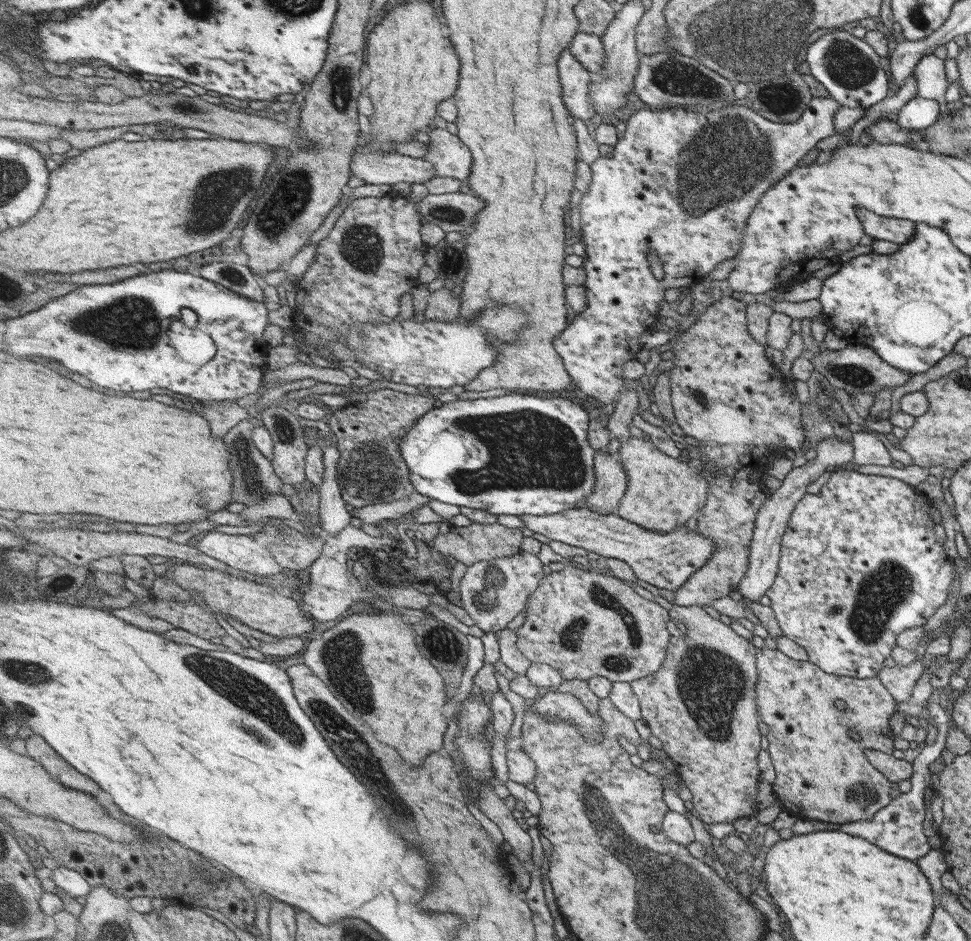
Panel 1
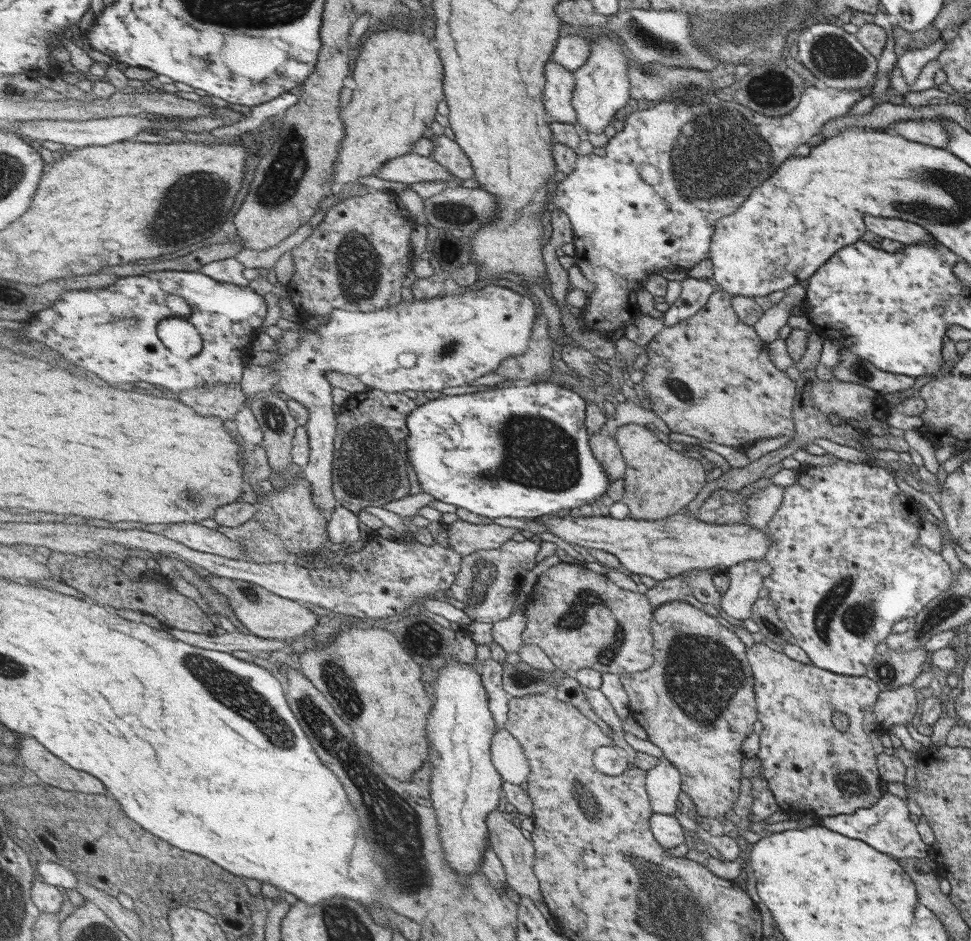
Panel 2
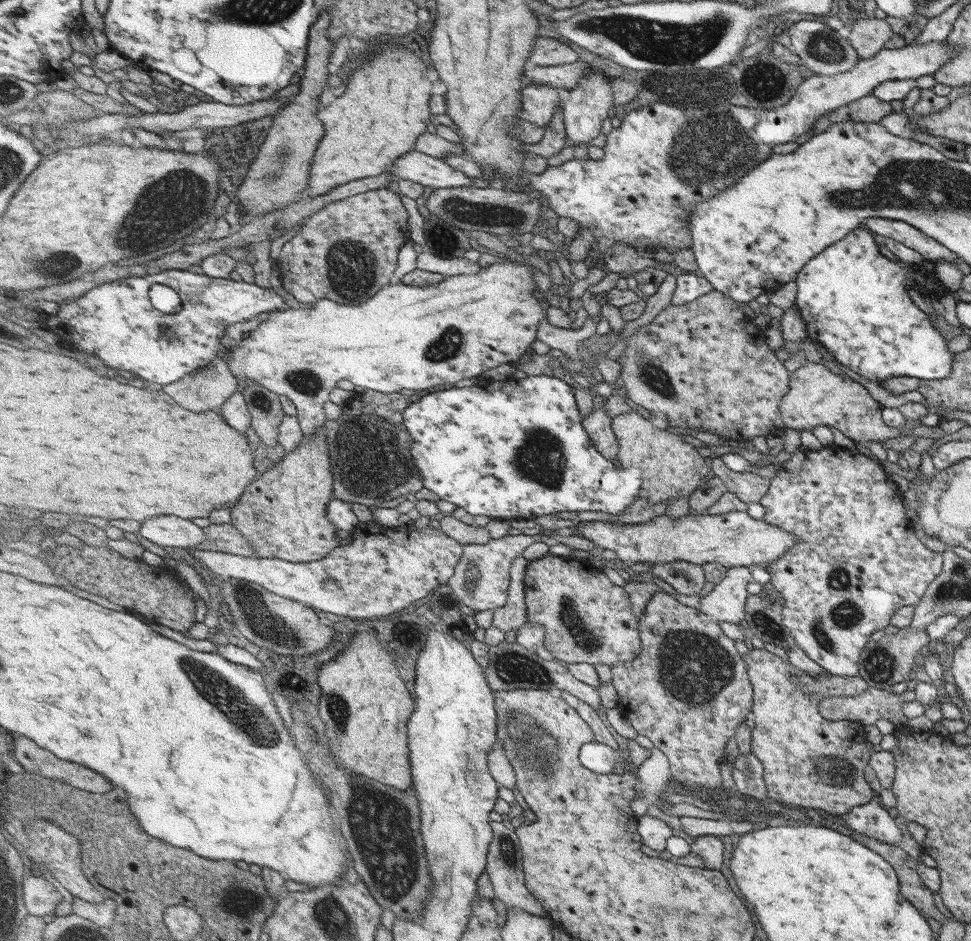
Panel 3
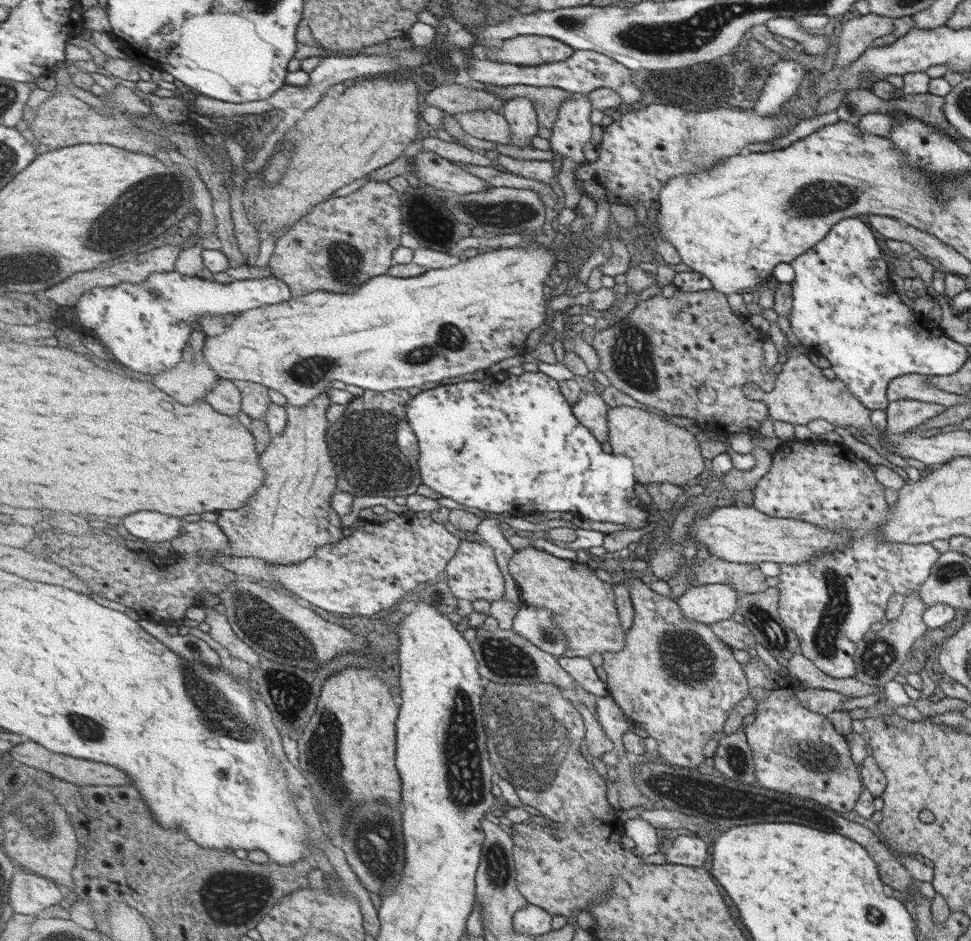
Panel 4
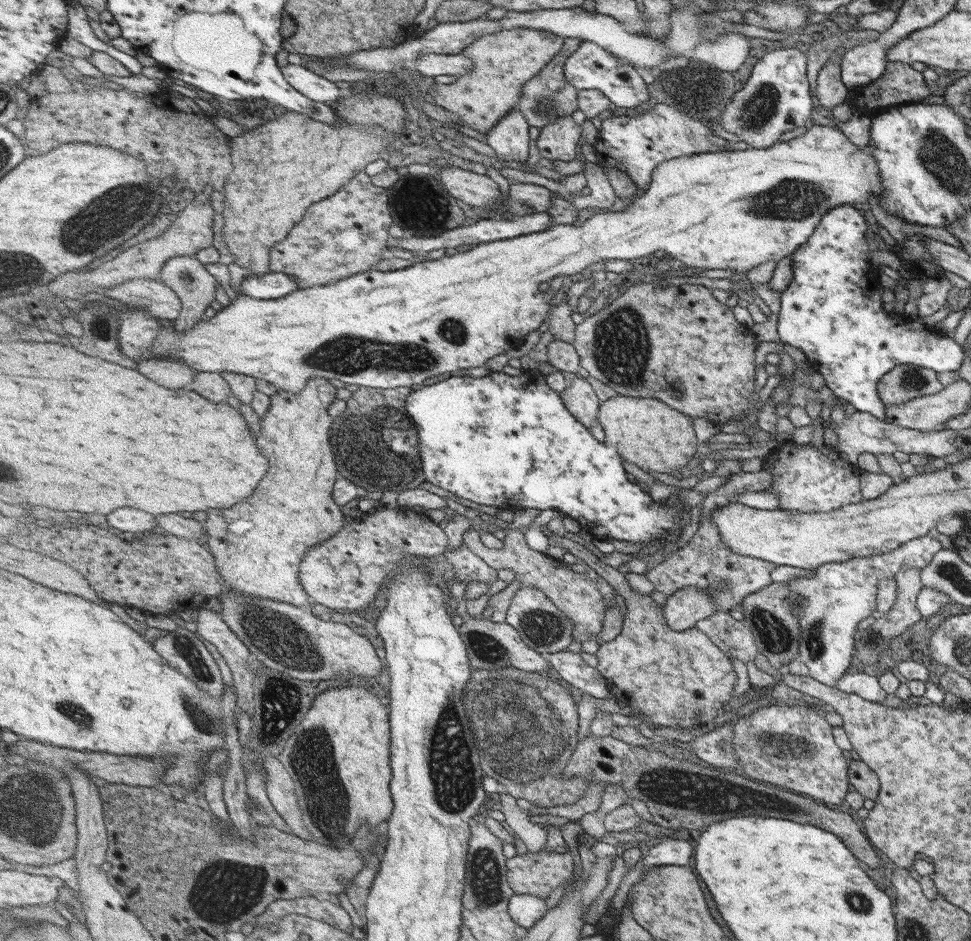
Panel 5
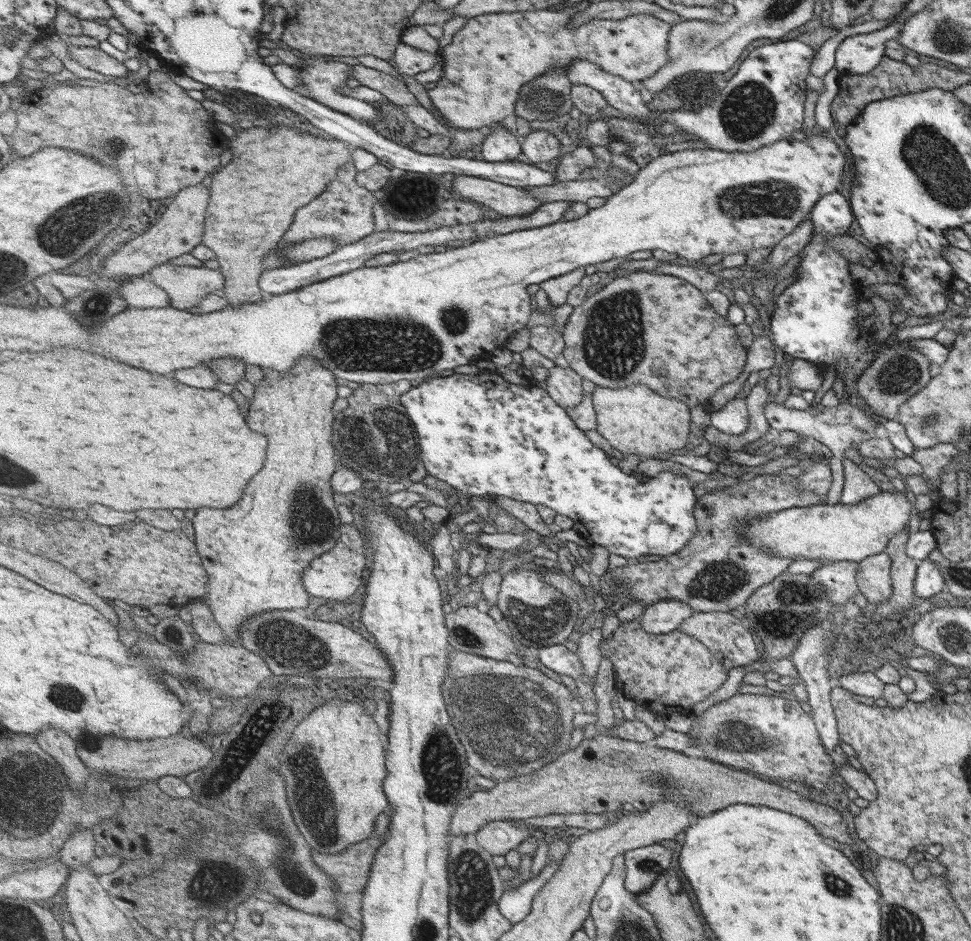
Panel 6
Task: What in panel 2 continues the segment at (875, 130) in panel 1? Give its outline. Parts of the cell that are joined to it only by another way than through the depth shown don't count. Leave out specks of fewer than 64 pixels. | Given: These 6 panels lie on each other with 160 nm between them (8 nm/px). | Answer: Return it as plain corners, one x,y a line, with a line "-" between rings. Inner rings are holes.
914,119
895,122
886,128
890,135
898,135
911,142
923,143
937,149
946,149
949,135
937,119

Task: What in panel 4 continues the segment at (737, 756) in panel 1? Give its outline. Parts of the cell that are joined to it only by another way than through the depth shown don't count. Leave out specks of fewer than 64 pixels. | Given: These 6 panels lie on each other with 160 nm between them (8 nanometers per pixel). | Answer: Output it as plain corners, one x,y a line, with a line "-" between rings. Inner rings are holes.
612,574
613,577
619,581
630,586
633,597
633,608
635,608
635,621
633,621
633,627
626,632
625,636
625,649
621,653
605,653
603,668
607,676
607,684
609,688
609,694
620,704
620,707
624,710
626,717
634,723
638,723
647,736
655,740
657,744
657,753
659,757
673,766
679,766
687,769
695,769
703,760
703,746
711,740
711,736
715,732
721,732
723,728
723,722
727,718
727,712
737,704
740,700
743,700
747,694
749,694
748,678
745,675
744,666
741,662
737,662
737,650
729,648
724,642
721,642
717,638
716,634
713,634
712,630
709,630
709,625
701,624
701,622
693,622
693,620
686,621
683,618
683,614
679,610
679,606
675,602
675,598
659,595
653,590
647,587
646,583
642,583
639,578
626,578
620,574

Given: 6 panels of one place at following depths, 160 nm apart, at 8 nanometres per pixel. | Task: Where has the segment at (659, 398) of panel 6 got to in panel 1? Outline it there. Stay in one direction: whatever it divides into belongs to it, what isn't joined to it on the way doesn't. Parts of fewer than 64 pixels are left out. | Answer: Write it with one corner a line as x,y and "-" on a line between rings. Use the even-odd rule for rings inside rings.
630,438
621,443
619,460
627,471
627,492
617,514
647,530
672,532
706,504
708,482
693,472
695,467
661,453
651,441

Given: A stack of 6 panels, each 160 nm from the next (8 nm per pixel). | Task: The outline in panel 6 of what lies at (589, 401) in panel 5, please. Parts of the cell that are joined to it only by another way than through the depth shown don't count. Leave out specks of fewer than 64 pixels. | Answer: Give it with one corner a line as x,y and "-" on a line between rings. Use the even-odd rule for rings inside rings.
554,366
550,371
550,377
544,382
549,394
565,409
579,406
586,394
583,390
583,377
571,366

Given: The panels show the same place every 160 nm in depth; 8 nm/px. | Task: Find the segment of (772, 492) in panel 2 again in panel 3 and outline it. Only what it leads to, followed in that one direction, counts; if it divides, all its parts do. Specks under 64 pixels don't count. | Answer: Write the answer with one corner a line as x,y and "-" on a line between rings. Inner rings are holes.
711,457
713,475
720,478
727,492
732,492
741,502
760,502
760,498
767,492
768,479
754,473
733,472
726,468
720,457

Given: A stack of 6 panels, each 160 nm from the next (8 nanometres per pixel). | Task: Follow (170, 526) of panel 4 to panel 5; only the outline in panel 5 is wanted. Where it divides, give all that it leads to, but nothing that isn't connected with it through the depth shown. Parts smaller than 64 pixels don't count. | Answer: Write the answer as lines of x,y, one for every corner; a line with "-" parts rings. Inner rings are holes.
119,508
109,514
109,522
115,531
143,532
145,535
159,531
160,526
156,515
137,508

